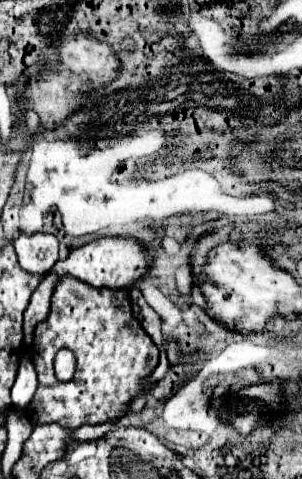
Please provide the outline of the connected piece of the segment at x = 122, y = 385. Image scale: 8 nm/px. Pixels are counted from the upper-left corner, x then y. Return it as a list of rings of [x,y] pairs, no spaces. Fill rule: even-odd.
[[[63,276],[55,284],[53,296],[51,296],[51,312],[47,320],[35,326],[33,344],[37,348],[35,370],[39,376],[39,388],[37,388],[37,394],[33,396],[29,410],[25,412],[33,424],[57,422],[63,428],[79,428],[83,424],[101,424],[111,418],[119,418],[127,410],[127,404],[147,388],[147,386],[141,386],[141,382],[145,376],[149,376],[155,370],[159,362],[159,350],[143,330],[141,322],[135,318],[131,308],[131,298],[127,292],[109,290],[109,288],[97,290],[71,276]],[[61,348],[71,350],[77,358],[77,370],[69,382],[57,380],[53,372],[53,360]]]

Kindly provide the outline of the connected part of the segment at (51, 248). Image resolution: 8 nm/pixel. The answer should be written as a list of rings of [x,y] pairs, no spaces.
[[[19,234],[15,238],[19,266],[31,274],[47,274],[59,260],[59,238],[55,234]]]

